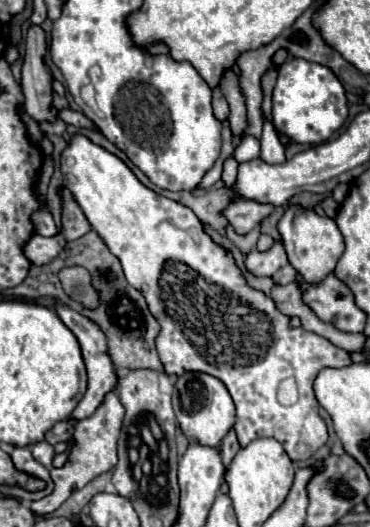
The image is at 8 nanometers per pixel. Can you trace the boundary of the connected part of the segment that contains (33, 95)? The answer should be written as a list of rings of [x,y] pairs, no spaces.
[[[31,26],[27,34],[27,54],[23,60],[21,88],[25,94],[25,112],[39,120],[53,120],[55,108],[51,106],[51,70],[43,62],[47,52],[45,32],[41,26]]]

